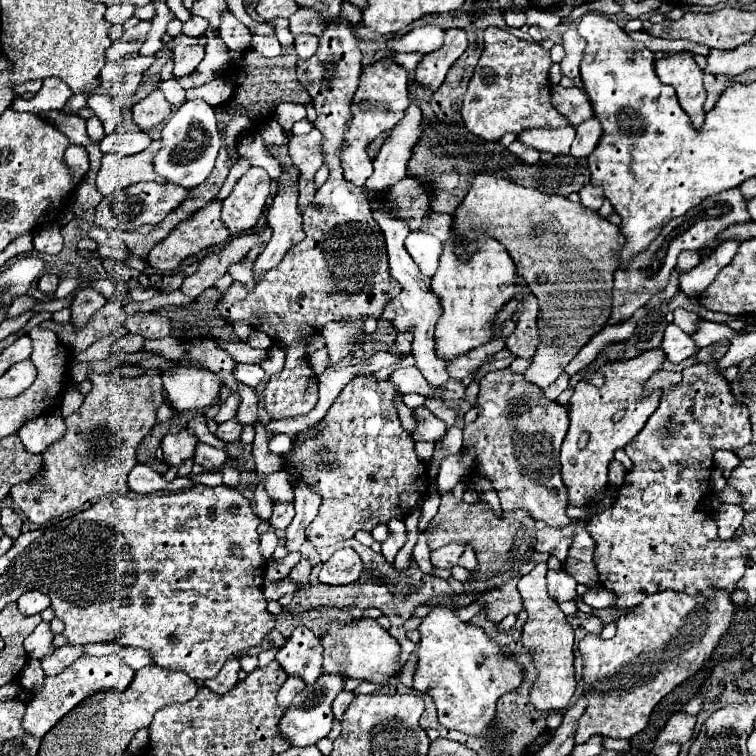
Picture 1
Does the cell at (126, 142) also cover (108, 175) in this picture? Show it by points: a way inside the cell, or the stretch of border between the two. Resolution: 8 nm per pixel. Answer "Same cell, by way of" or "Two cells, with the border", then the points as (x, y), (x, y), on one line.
Two cells, with the border (104, 154), (117, 154), (124, 156), (136, 155), (141, 153), (141, 151), (147, 150), (147, 147), (150, 147), (151, 143), (154, 141)

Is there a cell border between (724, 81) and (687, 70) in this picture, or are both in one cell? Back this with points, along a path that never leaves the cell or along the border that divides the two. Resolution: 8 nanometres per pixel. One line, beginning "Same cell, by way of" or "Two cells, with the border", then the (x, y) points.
Two cells, with the border (704, 74), (703, 83), (706, 91), (706, 101), (704, 104), (704, 110), (706, 112)

